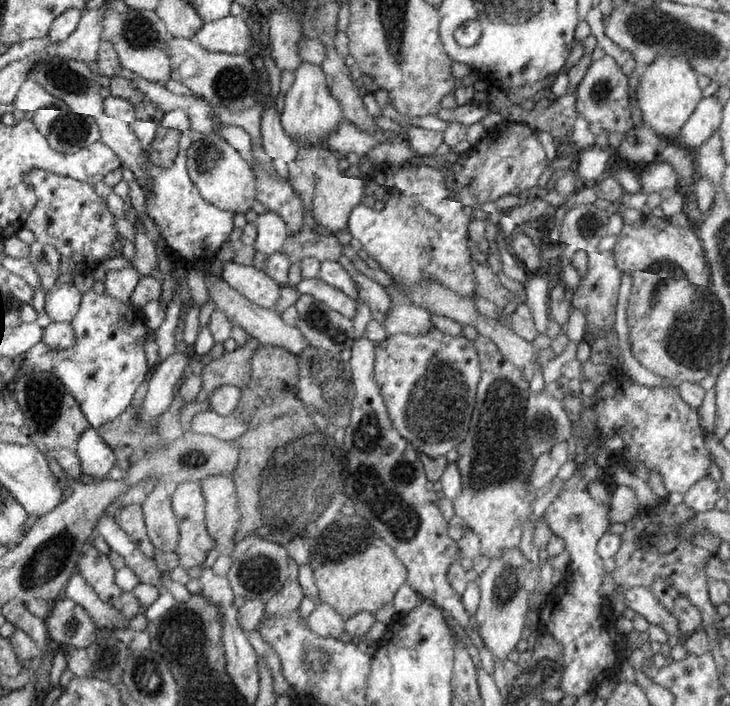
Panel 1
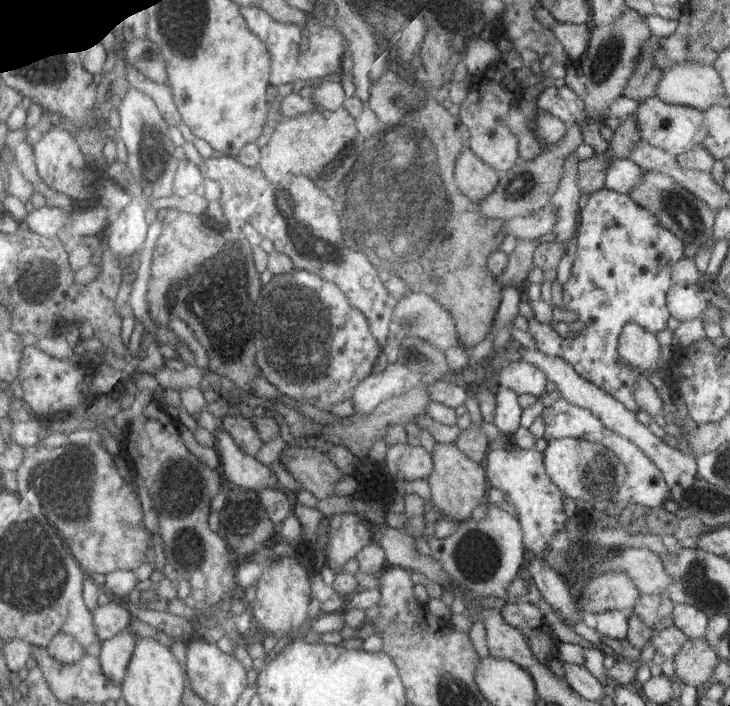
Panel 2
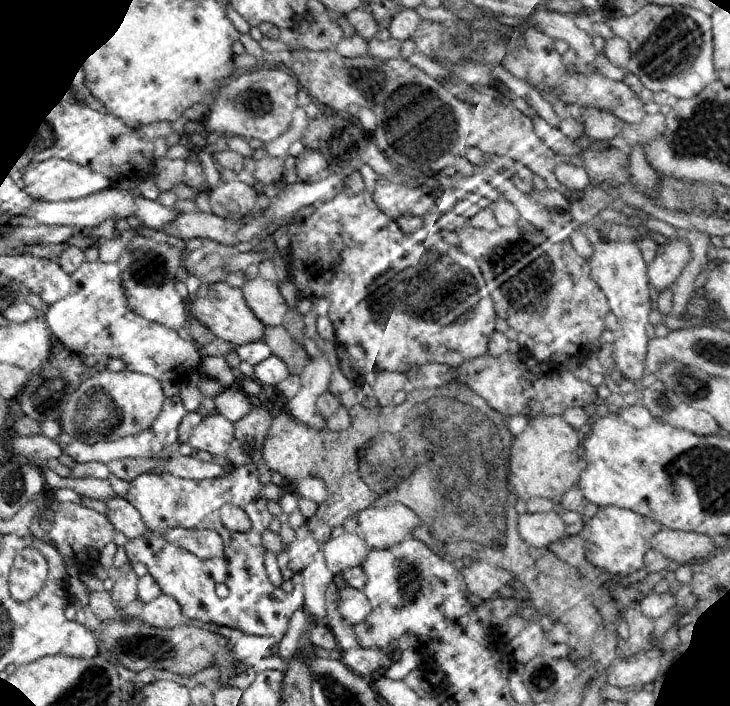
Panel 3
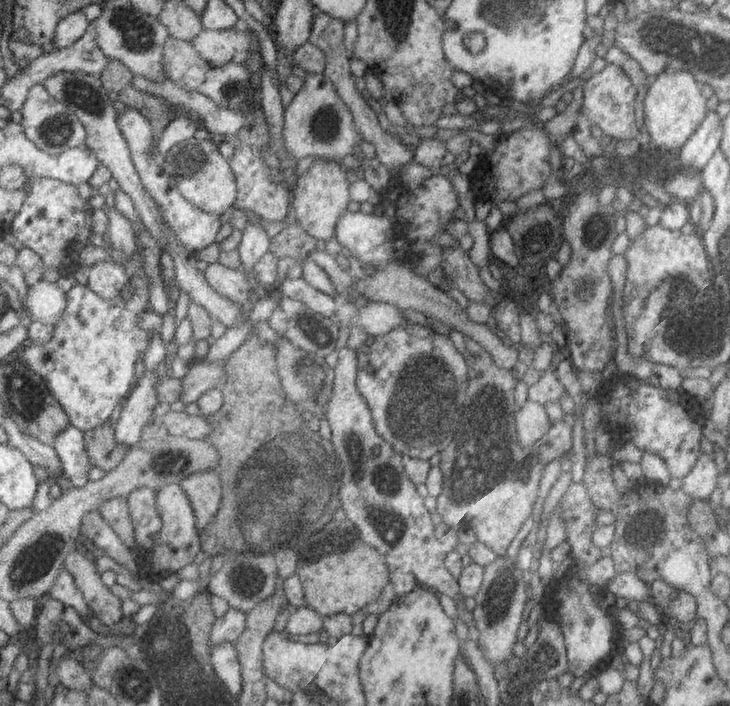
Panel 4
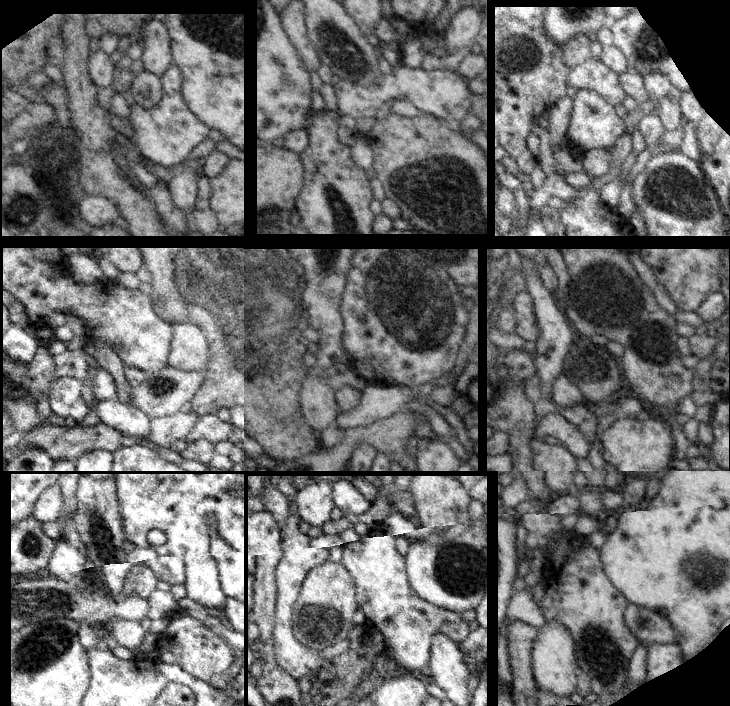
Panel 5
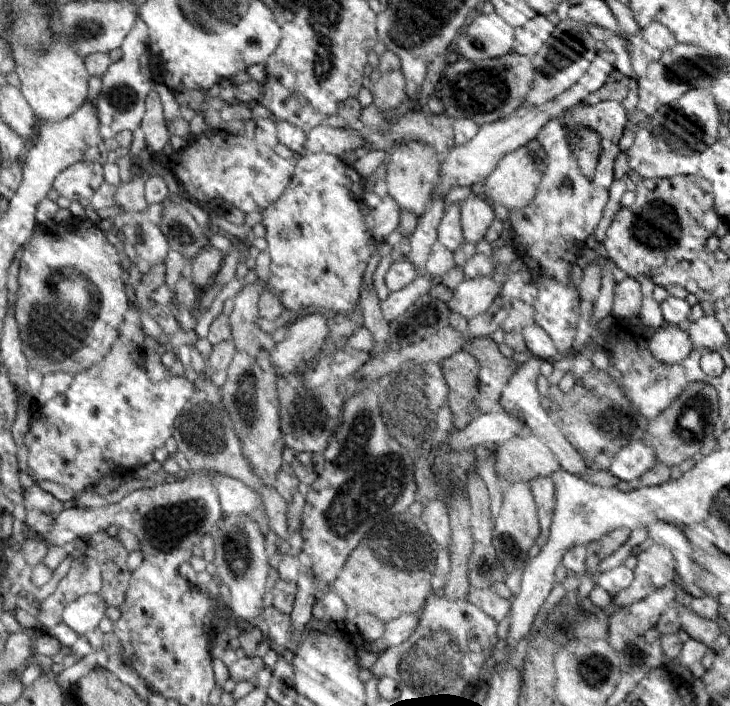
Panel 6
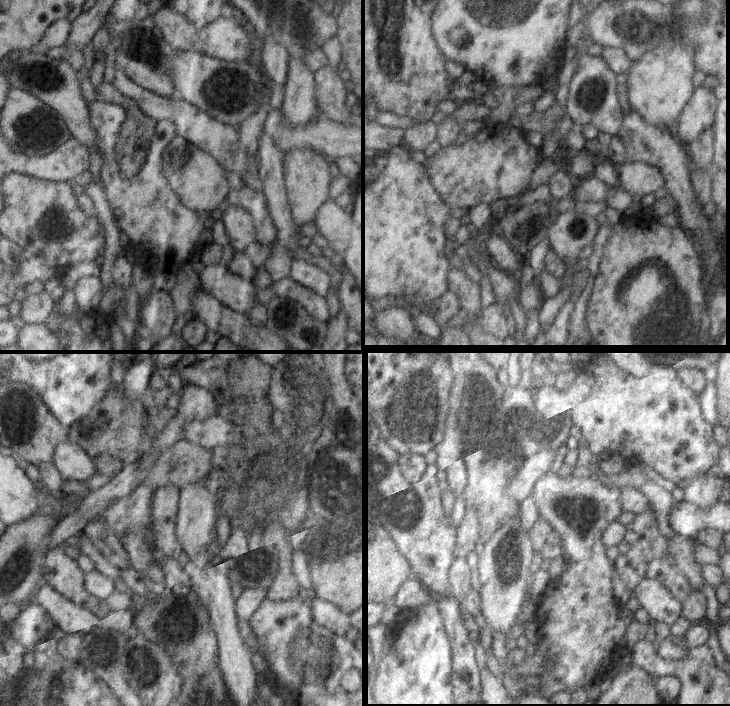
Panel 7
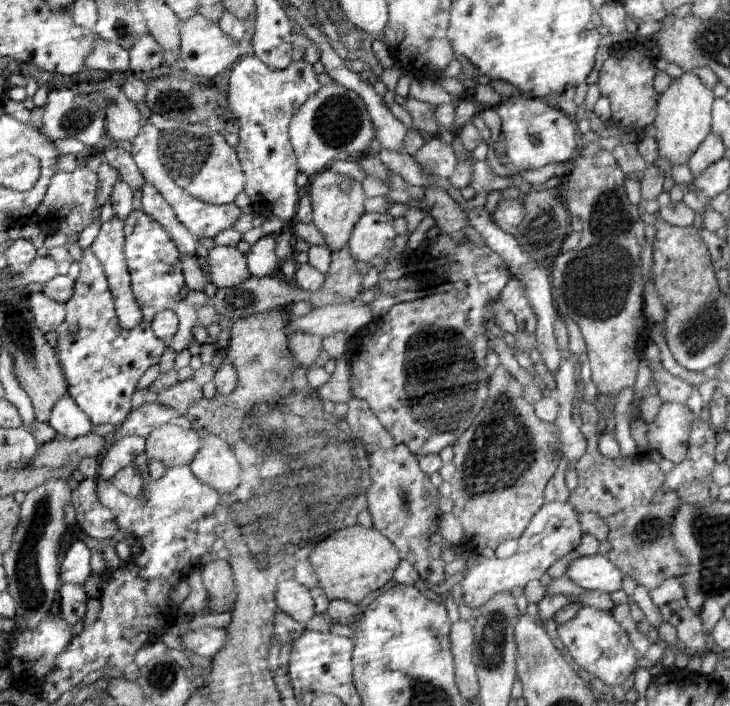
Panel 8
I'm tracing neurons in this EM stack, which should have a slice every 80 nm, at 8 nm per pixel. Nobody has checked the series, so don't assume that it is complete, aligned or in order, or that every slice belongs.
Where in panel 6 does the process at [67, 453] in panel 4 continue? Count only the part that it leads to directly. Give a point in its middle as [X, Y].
[630, 462]

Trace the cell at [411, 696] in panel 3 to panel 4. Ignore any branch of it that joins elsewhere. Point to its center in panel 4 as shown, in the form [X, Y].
[65, 590]

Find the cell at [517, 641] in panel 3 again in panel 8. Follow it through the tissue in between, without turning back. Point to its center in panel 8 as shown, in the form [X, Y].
[208, 641]

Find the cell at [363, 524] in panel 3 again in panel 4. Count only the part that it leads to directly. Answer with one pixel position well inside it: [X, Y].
[205, 489]

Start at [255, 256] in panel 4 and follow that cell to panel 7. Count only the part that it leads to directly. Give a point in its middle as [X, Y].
[240, 225]

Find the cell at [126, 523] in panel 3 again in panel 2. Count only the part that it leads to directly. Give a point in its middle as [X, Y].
[639, 348]

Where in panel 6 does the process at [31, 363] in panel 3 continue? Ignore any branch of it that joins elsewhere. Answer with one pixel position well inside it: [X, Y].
[487, 38]

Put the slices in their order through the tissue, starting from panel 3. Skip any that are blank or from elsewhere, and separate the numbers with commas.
3, 8, 5, 2, 4, 1, 7, 6

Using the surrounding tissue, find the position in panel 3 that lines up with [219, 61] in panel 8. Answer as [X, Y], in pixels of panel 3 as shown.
[35, 339]

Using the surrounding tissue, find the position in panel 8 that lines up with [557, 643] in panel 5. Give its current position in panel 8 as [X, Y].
[367, 5]

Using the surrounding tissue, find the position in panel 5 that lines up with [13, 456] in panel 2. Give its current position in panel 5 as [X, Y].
[670, 139]

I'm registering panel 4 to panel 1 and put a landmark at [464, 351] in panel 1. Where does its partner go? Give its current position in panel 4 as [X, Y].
[447, 354]

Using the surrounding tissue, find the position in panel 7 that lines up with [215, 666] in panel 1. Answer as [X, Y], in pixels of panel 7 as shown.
[214, 658]

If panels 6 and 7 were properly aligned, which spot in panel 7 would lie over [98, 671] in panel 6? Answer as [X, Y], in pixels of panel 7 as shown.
[646, 662]

